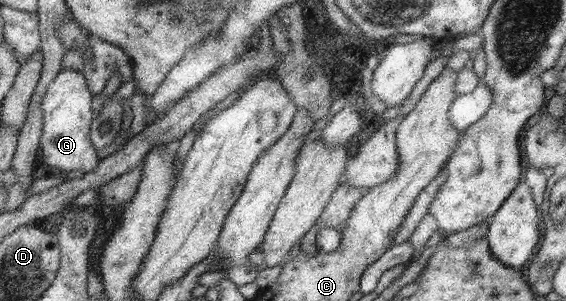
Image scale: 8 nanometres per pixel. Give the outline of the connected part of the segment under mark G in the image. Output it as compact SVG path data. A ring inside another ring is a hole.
M61 69L54 80L46 86L40 100L40 111L43 111L42 134L38 157L48 167L56 167L65 173L81 171L86 173L94 170L100 161L96 149L89 138L89 125L92 121L91 97L88 83L78 69Z

